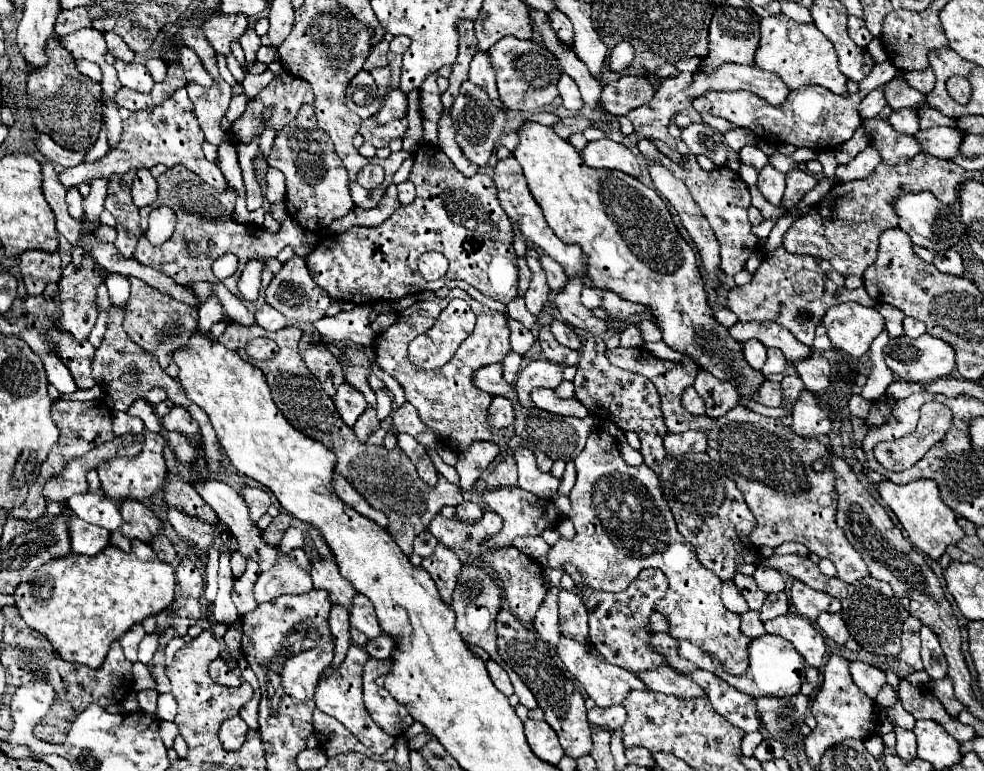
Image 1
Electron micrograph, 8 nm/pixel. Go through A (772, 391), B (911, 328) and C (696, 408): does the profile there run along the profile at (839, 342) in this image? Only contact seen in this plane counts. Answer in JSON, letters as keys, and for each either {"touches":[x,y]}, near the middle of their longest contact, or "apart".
{"A":"apart","B":"apart","C":"apart"}

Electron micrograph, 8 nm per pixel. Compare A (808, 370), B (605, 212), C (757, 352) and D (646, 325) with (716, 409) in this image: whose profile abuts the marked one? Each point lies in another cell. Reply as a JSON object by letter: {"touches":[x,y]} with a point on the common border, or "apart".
{"A":"apart","B":{"touches":[724,381]},"C":"apart","D":"apart"}

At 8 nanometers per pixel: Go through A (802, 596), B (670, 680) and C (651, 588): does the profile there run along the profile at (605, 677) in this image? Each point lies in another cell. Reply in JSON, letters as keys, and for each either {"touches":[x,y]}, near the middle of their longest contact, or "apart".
{"A":"apart","B":{"touches":[641,681]},"C":{"touches":[610,662]}}

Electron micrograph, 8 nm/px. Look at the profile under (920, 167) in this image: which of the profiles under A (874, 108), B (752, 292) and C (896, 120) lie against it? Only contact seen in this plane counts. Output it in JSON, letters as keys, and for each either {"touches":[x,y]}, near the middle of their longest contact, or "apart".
{"A":"apart","B":{"touches":[799,253]},"C":"apart"}

